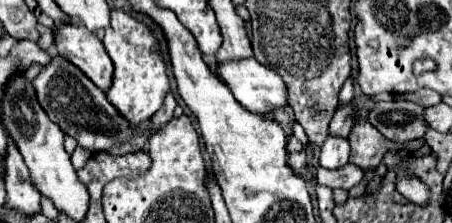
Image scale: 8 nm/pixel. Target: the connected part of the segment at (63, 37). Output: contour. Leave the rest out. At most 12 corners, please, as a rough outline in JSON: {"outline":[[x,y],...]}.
{"outline":[[81,22],[53,28],[59,56],[101,90],[111,86],[113,62],[103,42]]}

